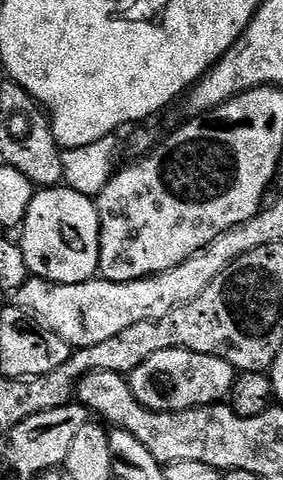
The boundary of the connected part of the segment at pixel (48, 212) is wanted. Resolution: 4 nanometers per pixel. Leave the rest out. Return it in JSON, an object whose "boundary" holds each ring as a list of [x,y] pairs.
{"boundary":[[[61,184],[55,188],[40,188],[33,193],[28,215],[22,227],[24,235],[18,238],[31,277],[45,278],[58,284],[82,284],[97,277],[100,268],[100,217],[93,199],[82,196],[82,192],[69,190]]]}

